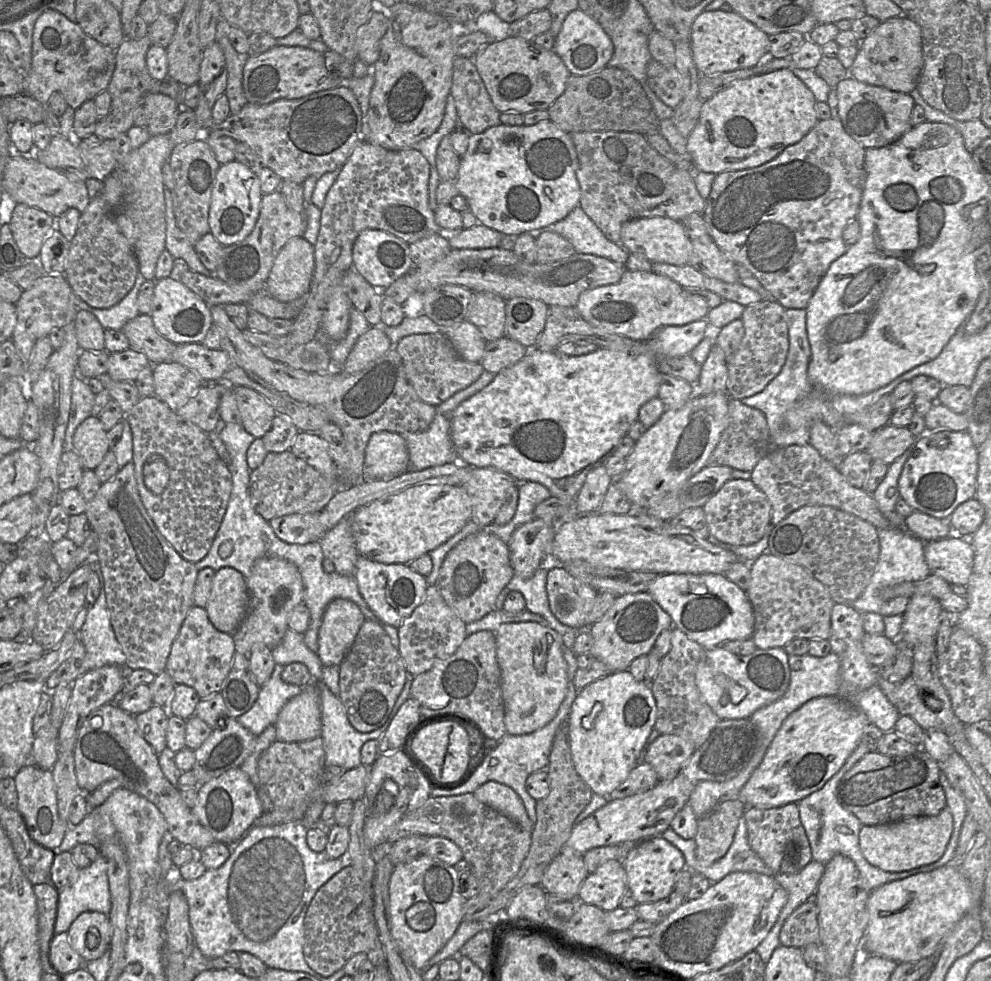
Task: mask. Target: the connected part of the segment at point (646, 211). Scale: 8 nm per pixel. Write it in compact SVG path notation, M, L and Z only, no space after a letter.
M579 131L568 133L577 156L579 204L605 237L620 243L622 225L630 220L668 217L682 221L691 213L703 213L706 199L699 194L693 171L678 168L661 156L637 132Z

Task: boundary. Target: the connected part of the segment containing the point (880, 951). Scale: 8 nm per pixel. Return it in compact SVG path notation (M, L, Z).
M959 863L885 883L870 892L862 950L898 963L931 957L940 941L972 908L972 894Z

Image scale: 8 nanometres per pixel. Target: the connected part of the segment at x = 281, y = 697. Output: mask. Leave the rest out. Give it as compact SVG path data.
M275 664L271 677L260 687L258 698L252 708L237 718L254 736L274 725L284 705L304 688L284 682L281 678L283 668L283 665Z

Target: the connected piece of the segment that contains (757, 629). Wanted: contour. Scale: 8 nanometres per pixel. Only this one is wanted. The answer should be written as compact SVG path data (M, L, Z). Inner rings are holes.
M768 552L750 563L750 583L746 590L754 612L755 624L751 637L758 649L784 648L794 639L829 640L831 611L835 604L827 588L800 565L789 563Z

